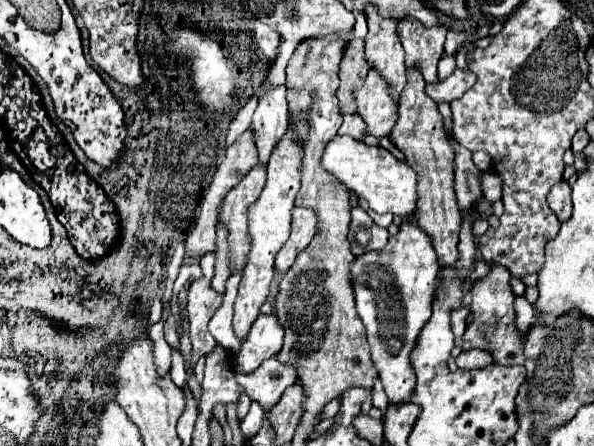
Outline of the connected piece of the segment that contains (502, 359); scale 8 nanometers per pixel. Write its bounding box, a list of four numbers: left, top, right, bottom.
[463,266,525,366]

